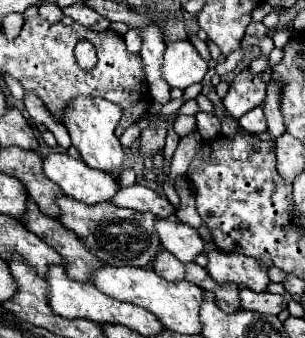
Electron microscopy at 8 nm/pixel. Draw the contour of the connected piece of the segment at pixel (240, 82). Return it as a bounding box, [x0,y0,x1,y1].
[223,70,267,118]

